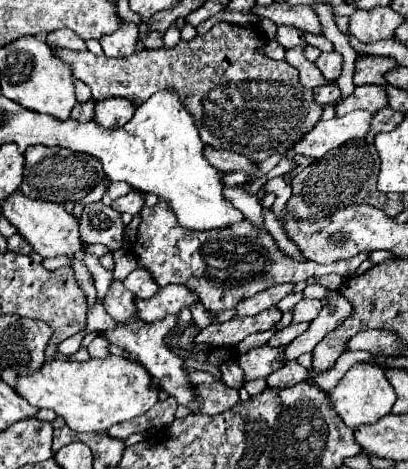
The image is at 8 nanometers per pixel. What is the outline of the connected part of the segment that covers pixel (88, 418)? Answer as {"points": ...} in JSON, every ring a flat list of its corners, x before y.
{"points":[[110,355,106,359,70,361,50,359,40,371,18,375,16,393,38,409,52,409,66,421,72,431,106,431,116,423,144,415,158,403,160,387,152,383,152,375,138,361]]}

